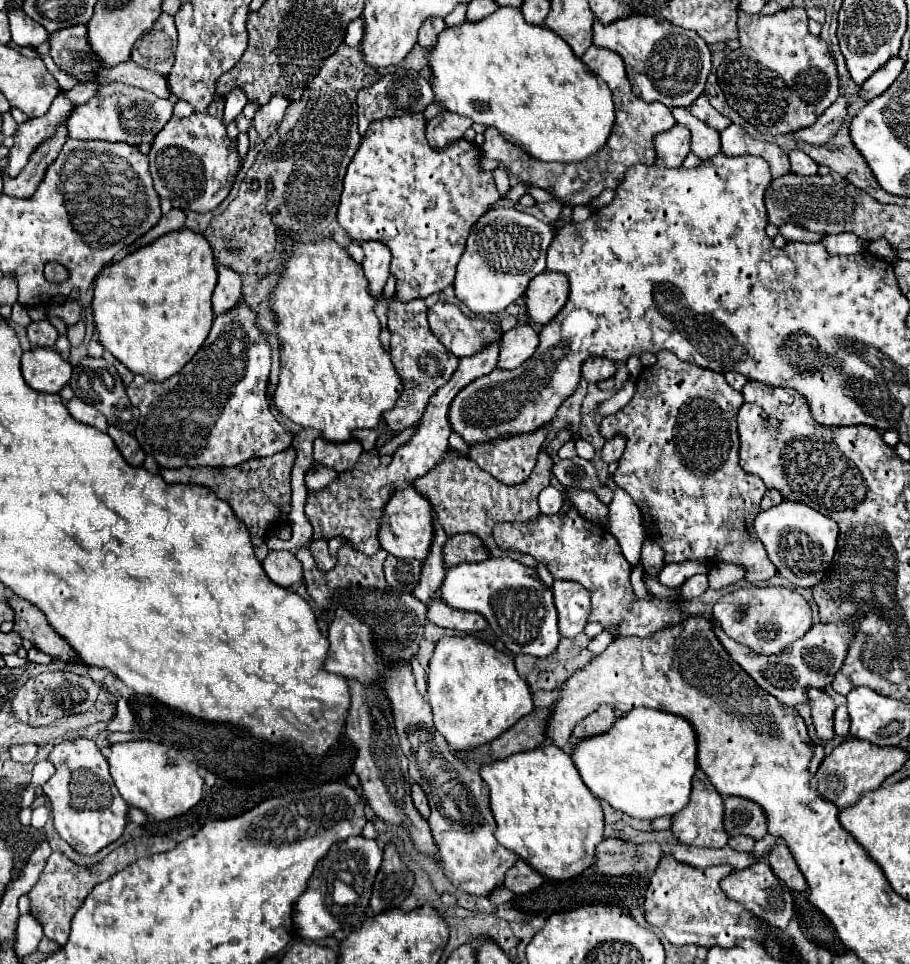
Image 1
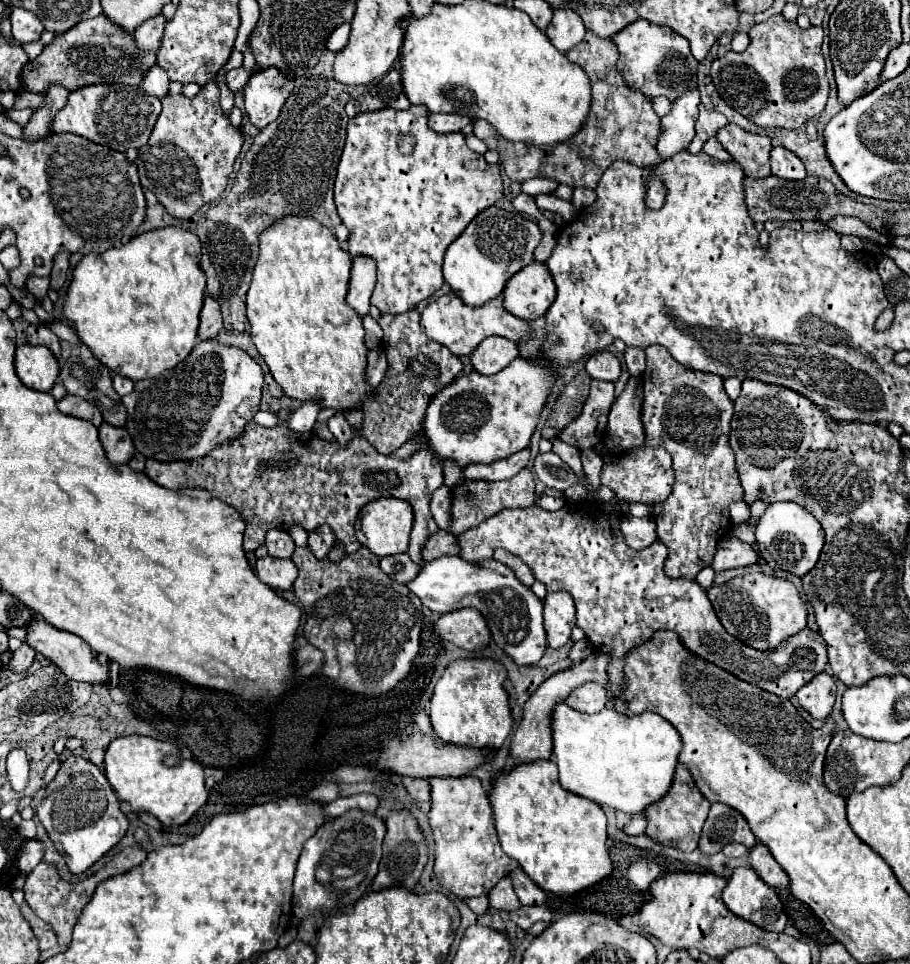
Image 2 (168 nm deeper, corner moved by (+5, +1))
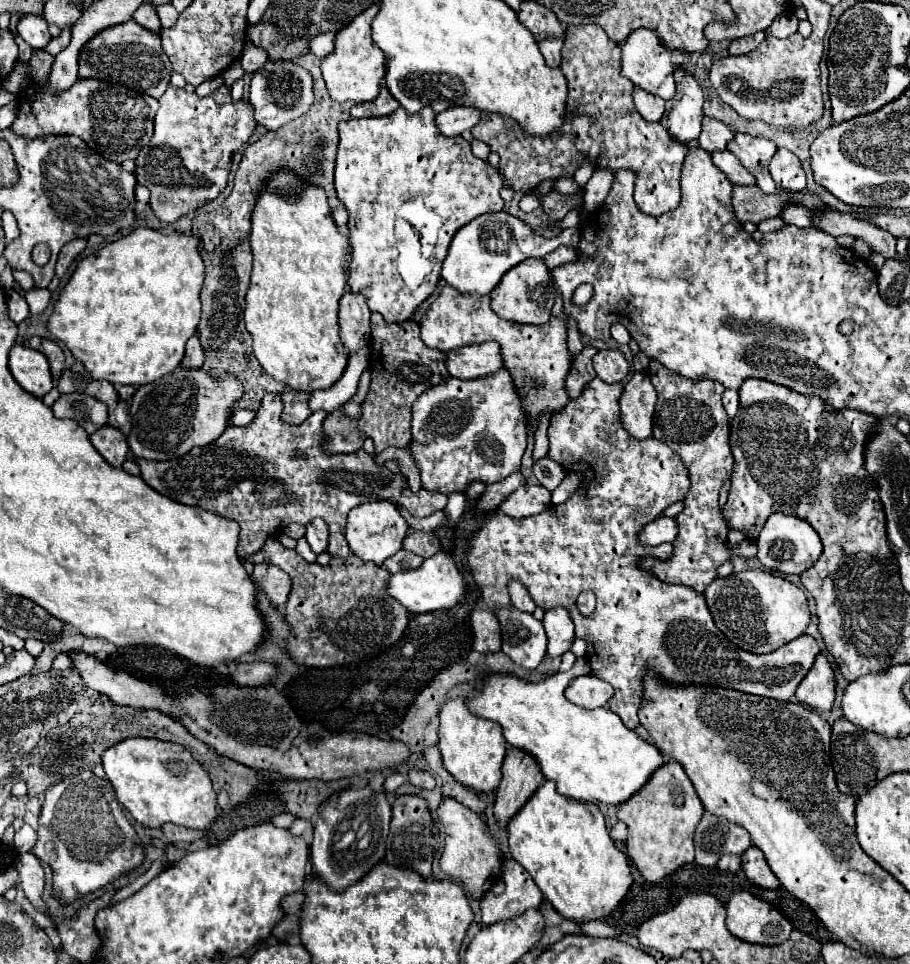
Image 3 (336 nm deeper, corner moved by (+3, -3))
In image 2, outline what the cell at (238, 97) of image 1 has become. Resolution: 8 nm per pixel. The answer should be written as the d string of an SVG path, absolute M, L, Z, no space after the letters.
M235 68L231 72L225 74L225 82L227 82L227 88L235 94L235 92L241 92L243 86L249 82L249 72L245 68Z

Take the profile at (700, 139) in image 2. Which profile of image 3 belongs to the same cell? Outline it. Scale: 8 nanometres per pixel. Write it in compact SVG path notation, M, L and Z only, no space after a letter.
M705 118L703 120L703 132L699 136L699 146L707 152L721 152L727 150L727 144L735 138L735 134L719 120Z

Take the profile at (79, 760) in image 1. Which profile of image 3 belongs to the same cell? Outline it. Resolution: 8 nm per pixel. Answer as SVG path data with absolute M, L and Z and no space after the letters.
M79 772L75 776L69 776L61 780L59 784L51 786L45 792L45 802L41 806L41 816L39 816L39 838L35 848L31 850L39 860L51 866L53 870L53 894L69 904L77 898L87 896L89 892L101 890L107 884L115 882L123 874L139 868L145 858L145 850L137 840L137 832L127 820L121 804L117 802L115 794L107 788L107 782L97 778L93 772Z

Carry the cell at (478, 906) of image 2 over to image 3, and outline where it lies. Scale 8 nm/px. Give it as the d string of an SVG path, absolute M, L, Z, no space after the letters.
M503 860L503 882L505 892L495 896L487 892L481 898L483 924L495 924L507 918L519 916L527 908L539 908L543 902L543 894L527 874L527 870L515 860Z

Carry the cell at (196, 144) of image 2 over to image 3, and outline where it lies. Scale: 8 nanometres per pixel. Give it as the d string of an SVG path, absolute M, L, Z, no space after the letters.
M169 86L159 98L155 134L135 160L135 176L151 192L149 206L153 214L161 222L171 224L205 202L215 200L227 186L233 154L249 140L255 126L251 102L247 98L235 102L227 86L203 98L195 92Z

